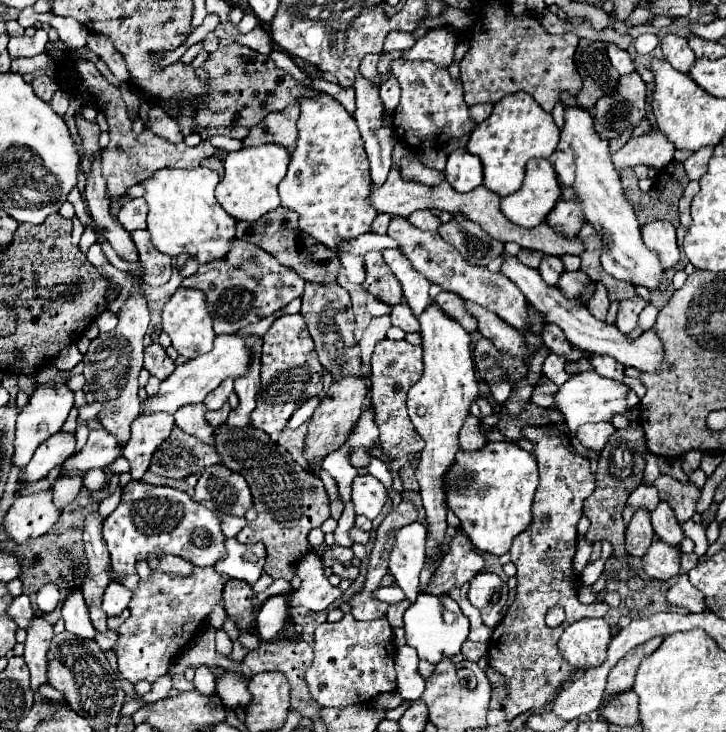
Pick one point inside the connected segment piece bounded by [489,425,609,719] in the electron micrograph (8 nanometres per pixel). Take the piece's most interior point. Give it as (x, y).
(523, 648)

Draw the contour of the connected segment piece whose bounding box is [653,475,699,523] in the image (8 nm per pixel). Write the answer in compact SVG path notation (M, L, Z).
M661 475L653 485L657 487L661 499L665 499L675 509L679 523L693 517L695 503L699 499L699 489L691 481L681 483L681 481L675 481L669 475Z

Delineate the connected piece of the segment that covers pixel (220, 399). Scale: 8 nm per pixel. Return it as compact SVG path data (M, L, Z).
M227 377L215 391L211 391L211 395L207 395L207 399L203 403L207 405L207 409L219 409L227 401L231 391L233 391L233 379Z

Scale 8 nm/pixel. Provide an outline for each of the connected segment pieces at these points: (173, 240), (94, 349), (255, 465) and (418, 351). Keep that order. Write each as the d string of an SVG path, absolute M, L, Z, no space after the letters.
M165 167L139 183L145 189L143 199L149 207L147 231L151 235L151 243L159 251L173 257L189 253L197 259L197 263L219 259L229 251L229 241L235 237L235 219L227 215L223 207L217 203L217 183L219 175L205 167L189 171Z
M139 285L131 287L127 301L117 313L117 327L109 333L101 333L97 339L91 341L89 351L85 353L85 379L89 383L89 391L95 395L95 401L105 403L97 419L103 423L103 427L113 433L123 447L129 439L129 427L139 417L139 397L137 397L137 375L143 369L143 335L149 327L149 307L147 299Z
M227 423L215 429L215 451L221 457L221 463L241 473L253 493L253 507L257 509L259 517L247 523L239 533L237 541L241 543L257 543L261 541L267 549L267 563L265 573L273 579L287 579L291 581L293 567L307 555L307 533L313 527L321 527L325 519L329 519L327 507L327 491L321 479L313 473L303 469L299 463L291 459L283 447L279 447L265 431L259 431L253 425L247 427L229 427Z
M383 339L377 343L371 357L371 407L375 413L375 423L379 427L379 445L383 457L397 459L409 453L419 453L421 449L413 449L417 445L419 435L413 429L413 423L407 415L407 391L411 384L420 379L423 372L423 350L419 345L407 341Z

